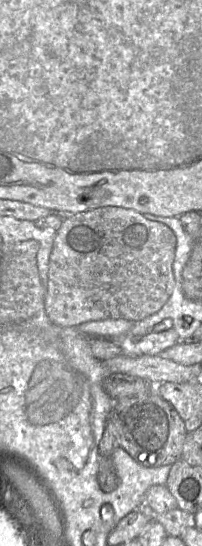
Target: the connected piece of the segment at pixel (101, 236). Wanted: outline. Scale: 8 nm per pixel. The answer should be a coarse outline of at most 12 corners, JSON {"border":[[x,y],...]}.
{"border":[[133,209],[62,215],[45,312],[143,320],[169,300],[176,236]]}

